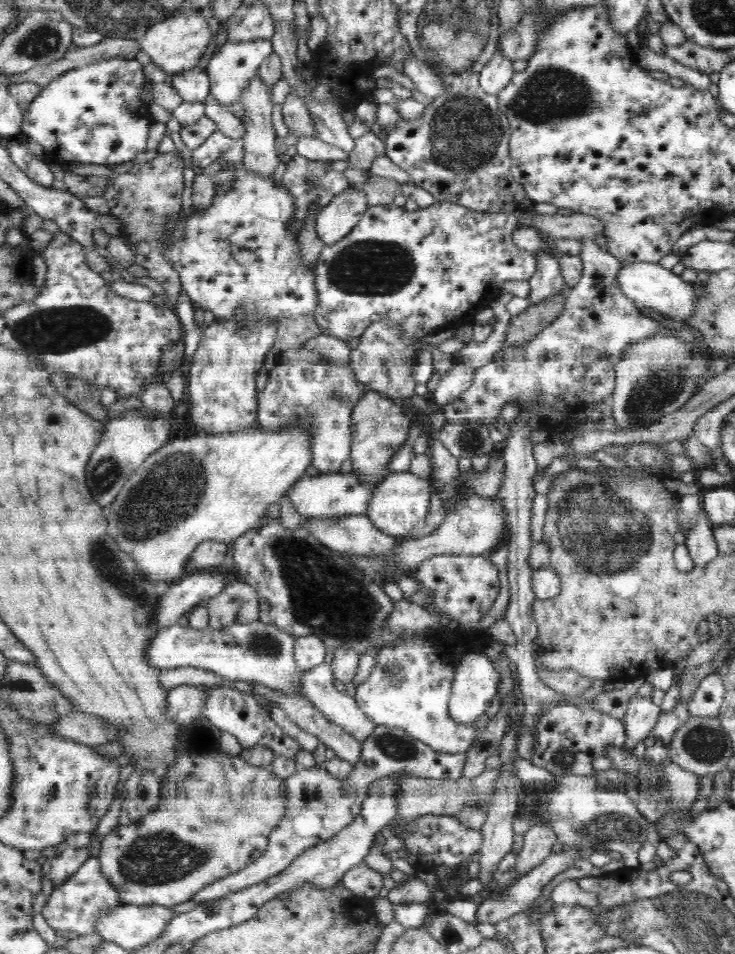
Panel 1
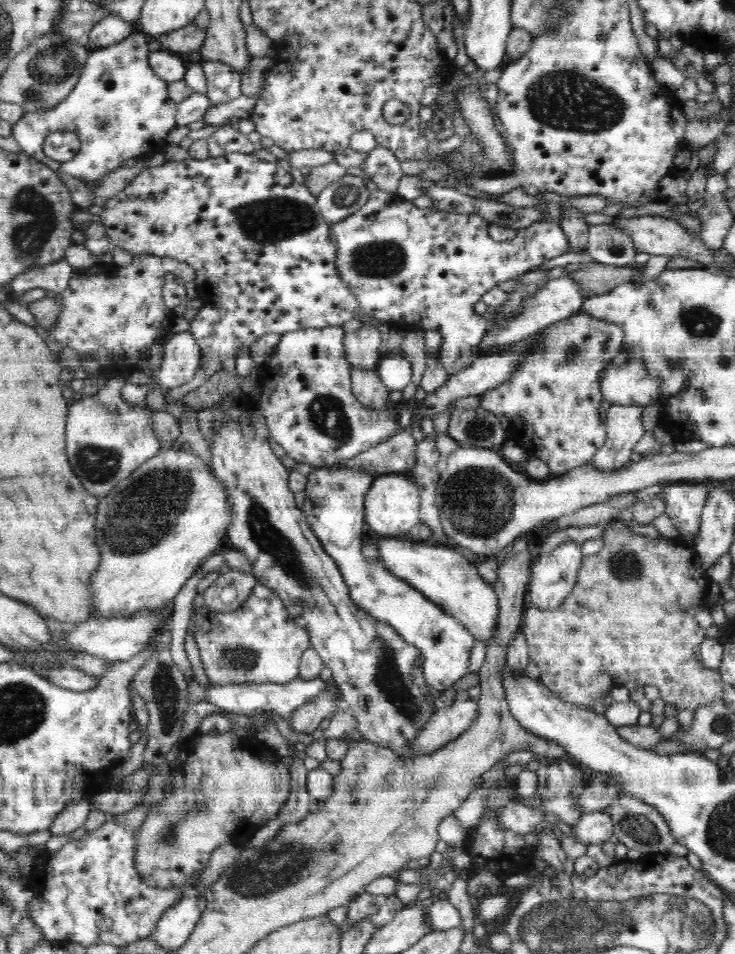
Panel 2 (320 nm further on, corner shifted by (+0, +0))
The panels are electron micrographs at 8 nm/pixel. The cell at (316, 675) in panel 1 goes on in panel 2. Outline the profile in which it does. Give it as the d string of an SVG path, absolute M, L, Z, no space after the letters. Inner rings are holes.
M258 582L254 588L248 598L232 612L214 612L204 604L203 609L191 614L189 622L194 628L194 642L198 646L199 657L210 684L287 684L300 679L301 656L311 646L308 631L292 620L276 592Z

